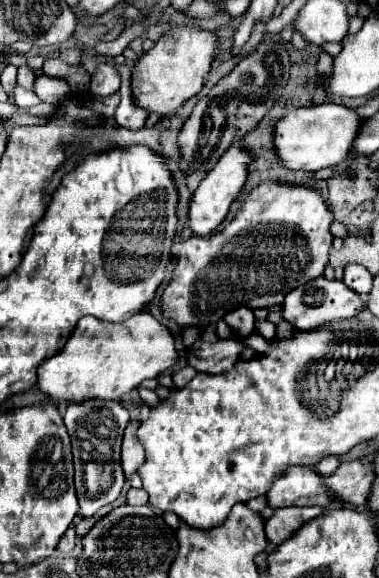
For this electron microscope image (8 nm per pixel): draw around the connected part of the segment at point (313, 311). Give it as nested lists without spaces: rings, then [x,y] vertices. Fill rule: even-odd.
[[[318,277],[318,279],[312,279],[308,283],[292,289],[280,305],[280,315],[296,331],[310,331],[324,323],[334,323],[334,321],[354,317],[360,309],[362,309],[360,297],[356,293],[352,293],[352,289],[348,289],[342,281],[328,281],[324,277]]]

